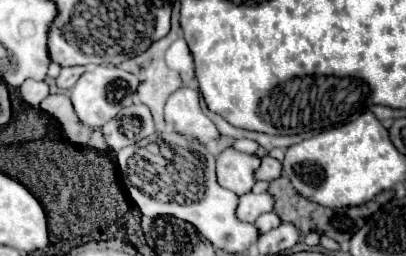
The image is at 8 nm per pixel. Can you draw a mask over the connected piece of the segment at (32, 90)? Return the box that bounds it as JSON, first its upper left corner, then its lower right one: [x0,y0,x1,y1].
[20,80,50,108]

